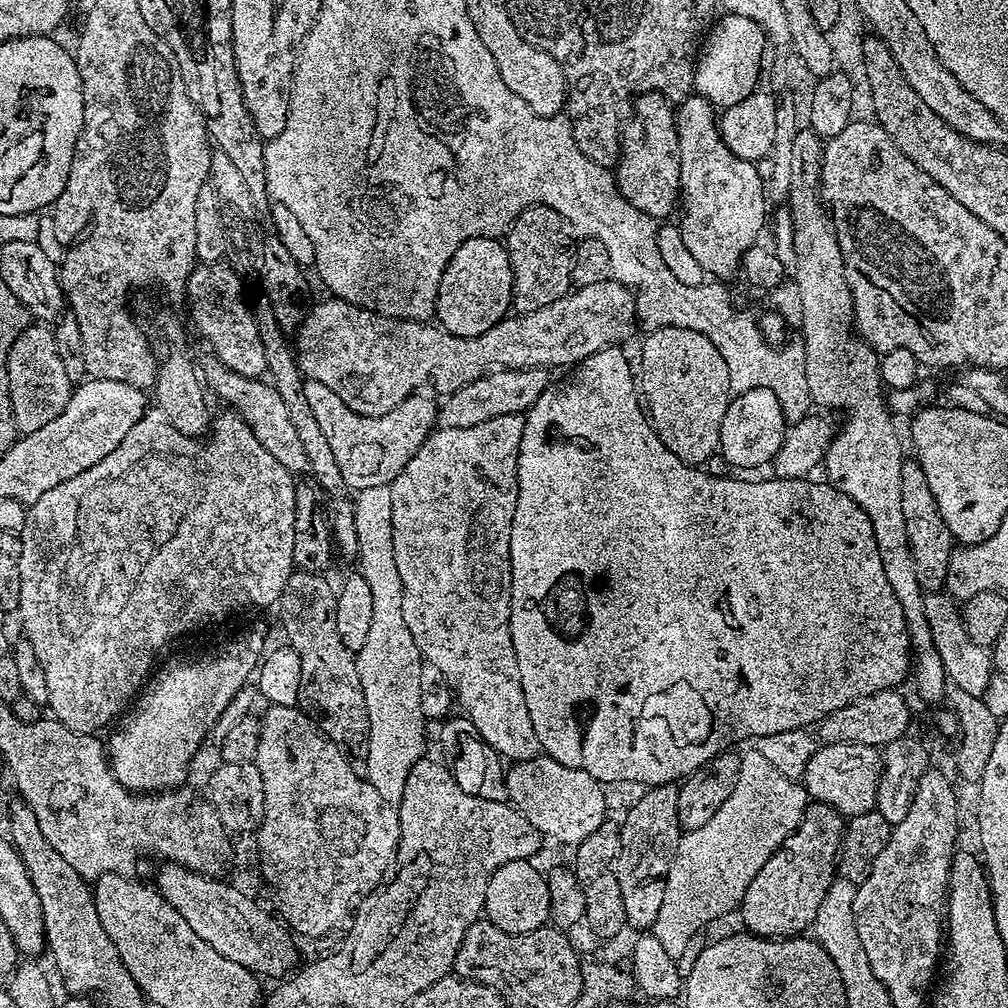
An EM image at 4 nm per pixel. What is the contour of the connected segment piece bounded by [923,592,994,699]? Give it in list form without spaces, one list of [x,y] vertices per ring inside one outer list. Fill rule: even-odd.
[[[940,592],[924,597],[923,609],[926,610],[927,624],[931,628],[931,638],[942,659],[949,683],[959,692],[983,699],[994,679],[994,662],[987,649],[971,641],[970,634],[966,633],[964,619],[955,606],[955,601],[949,595]]]

